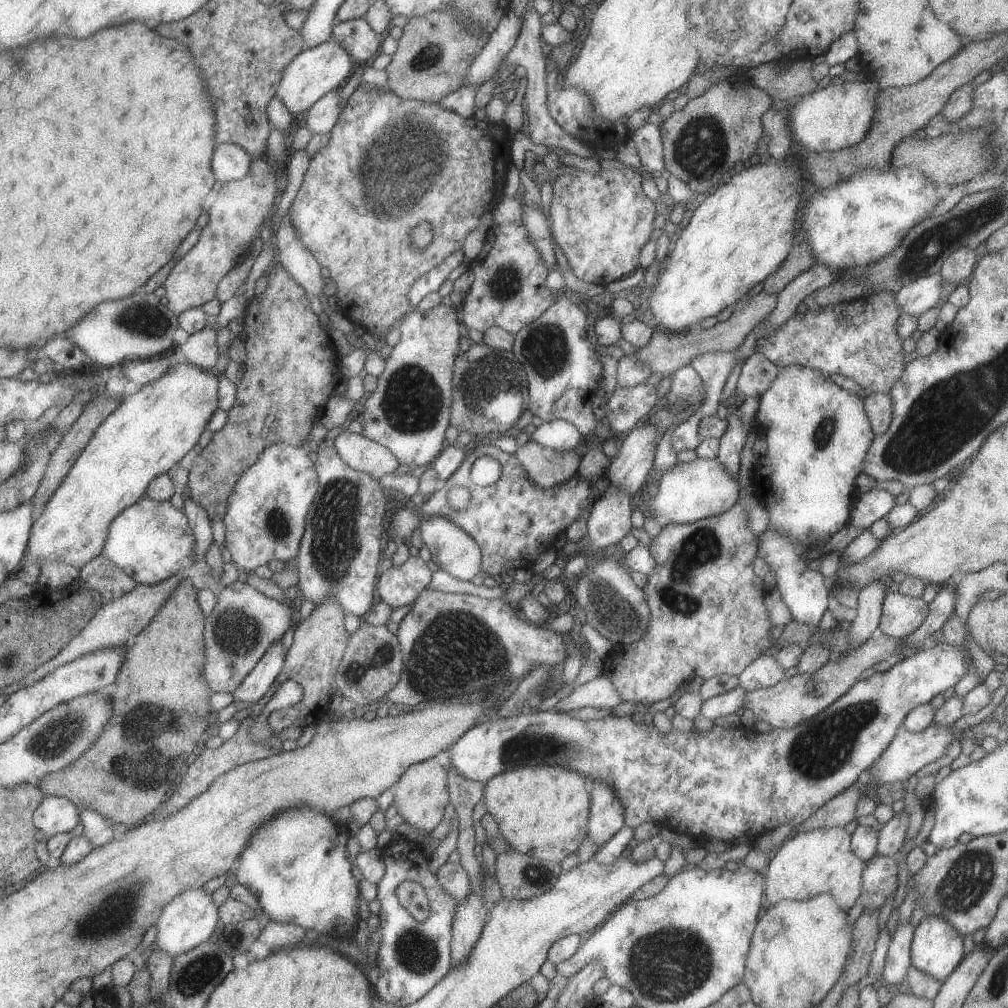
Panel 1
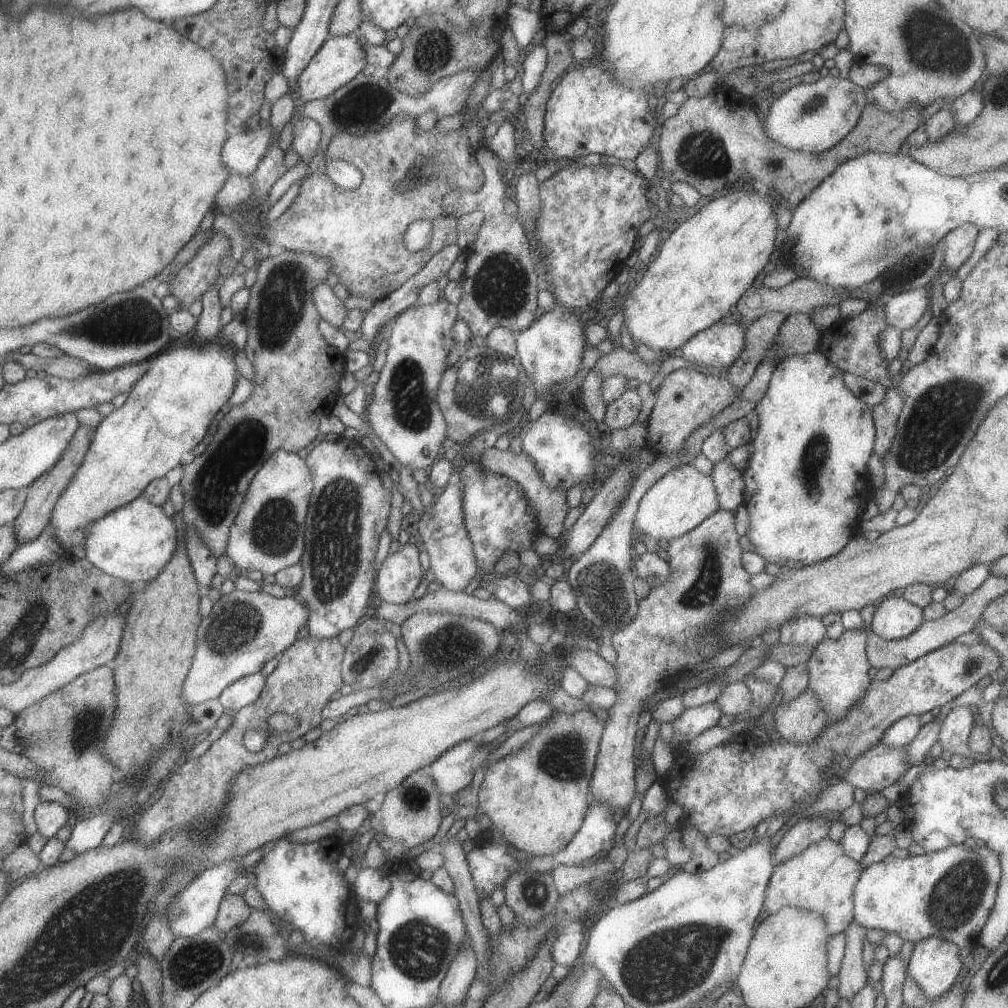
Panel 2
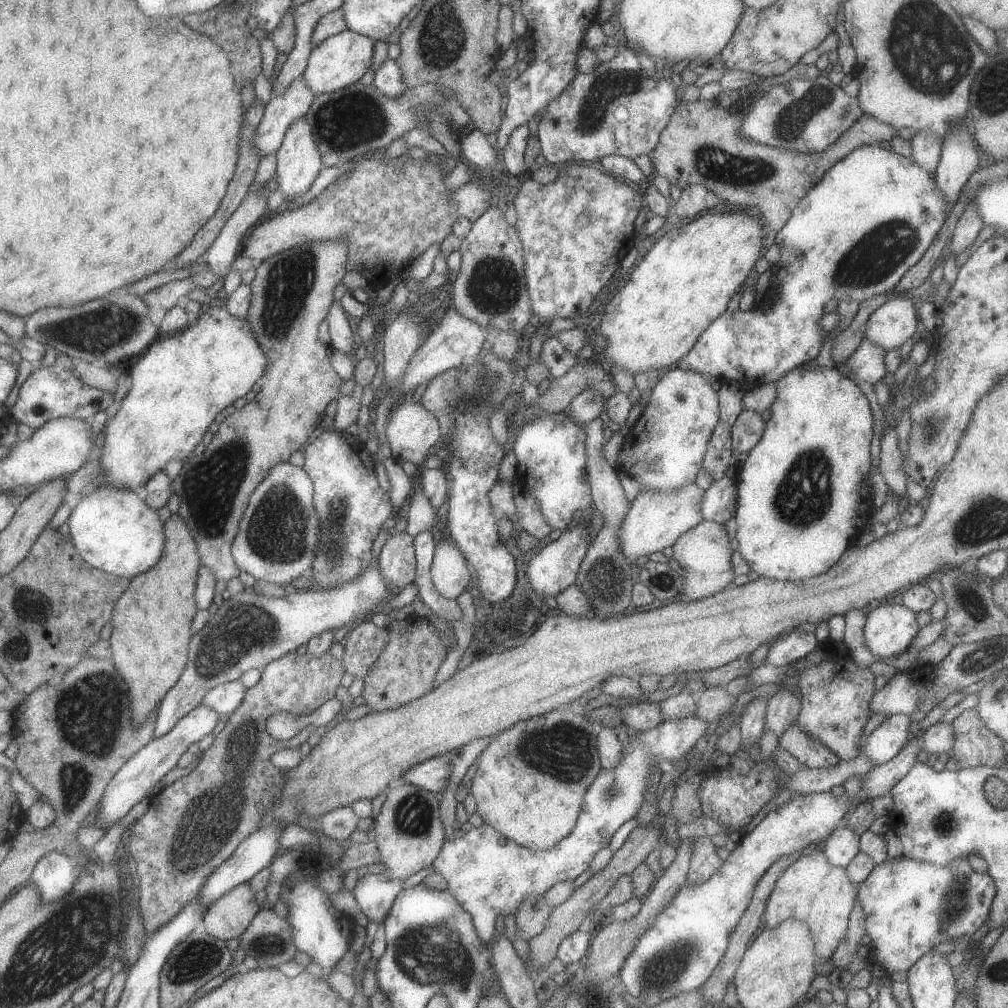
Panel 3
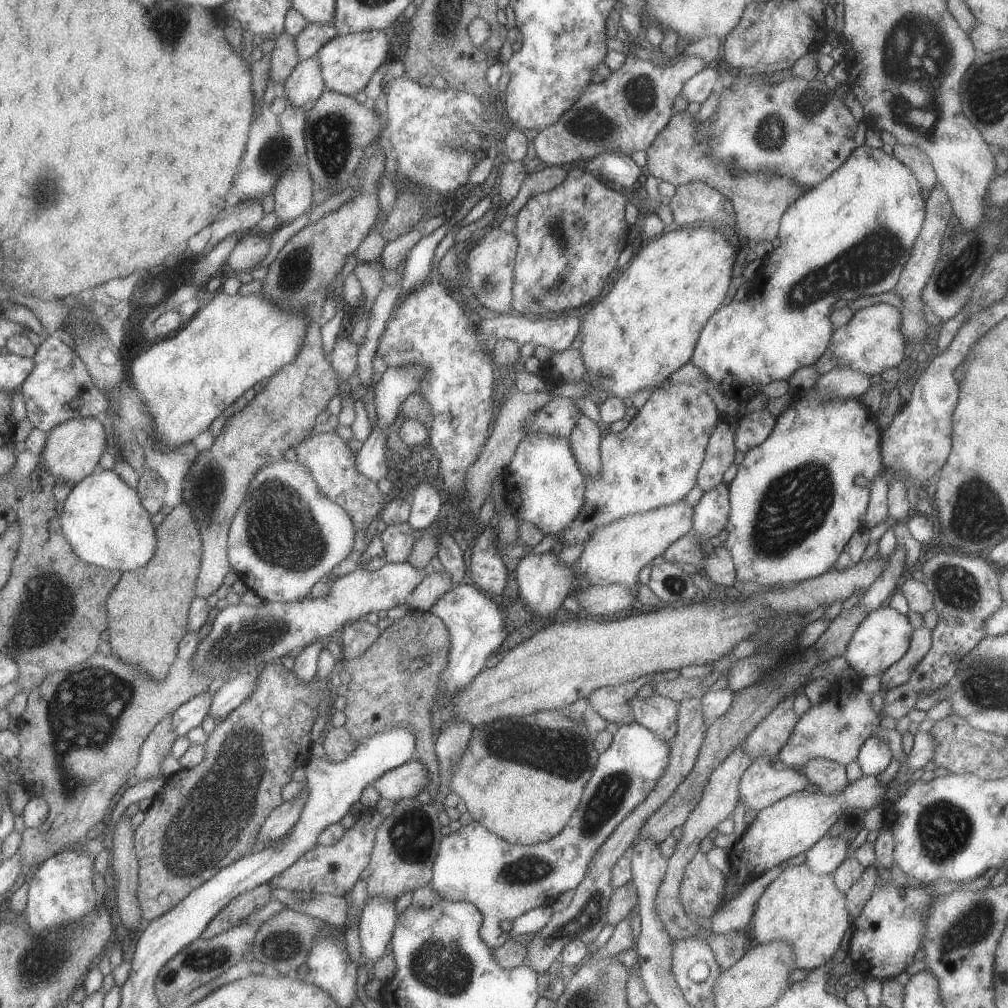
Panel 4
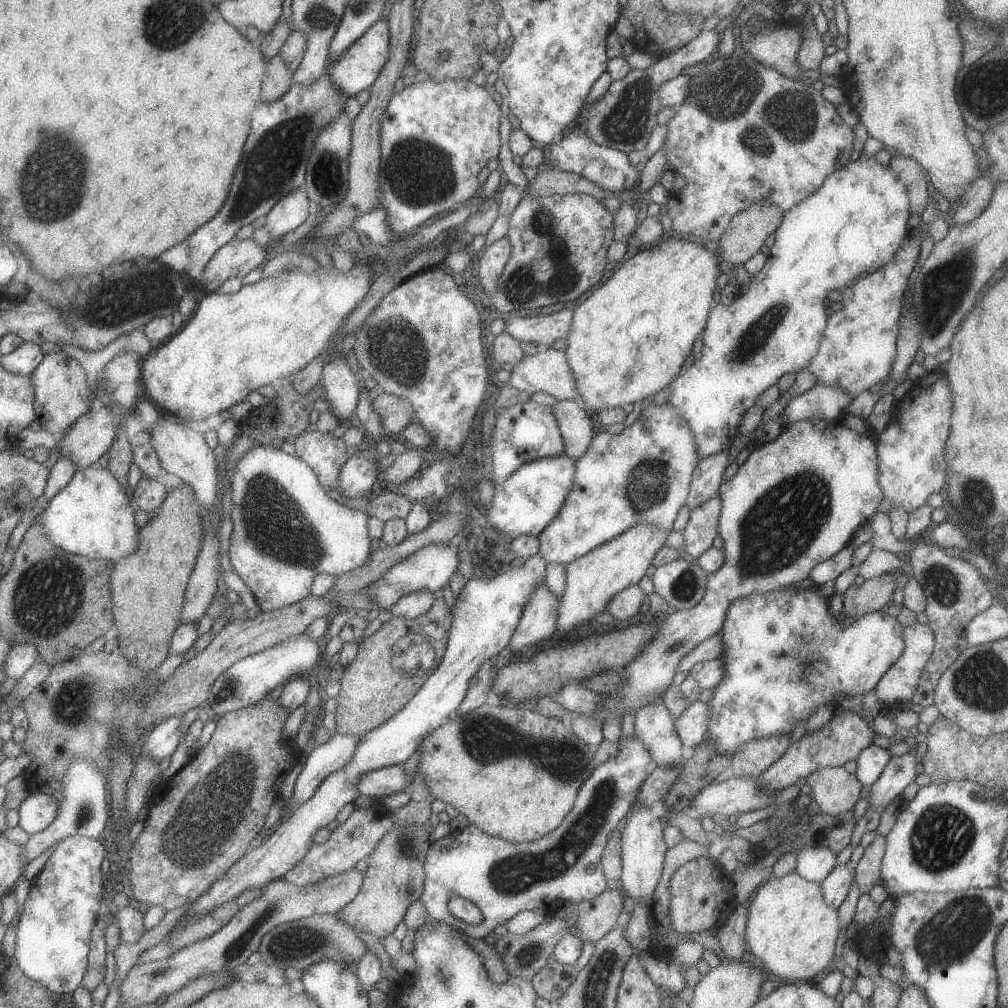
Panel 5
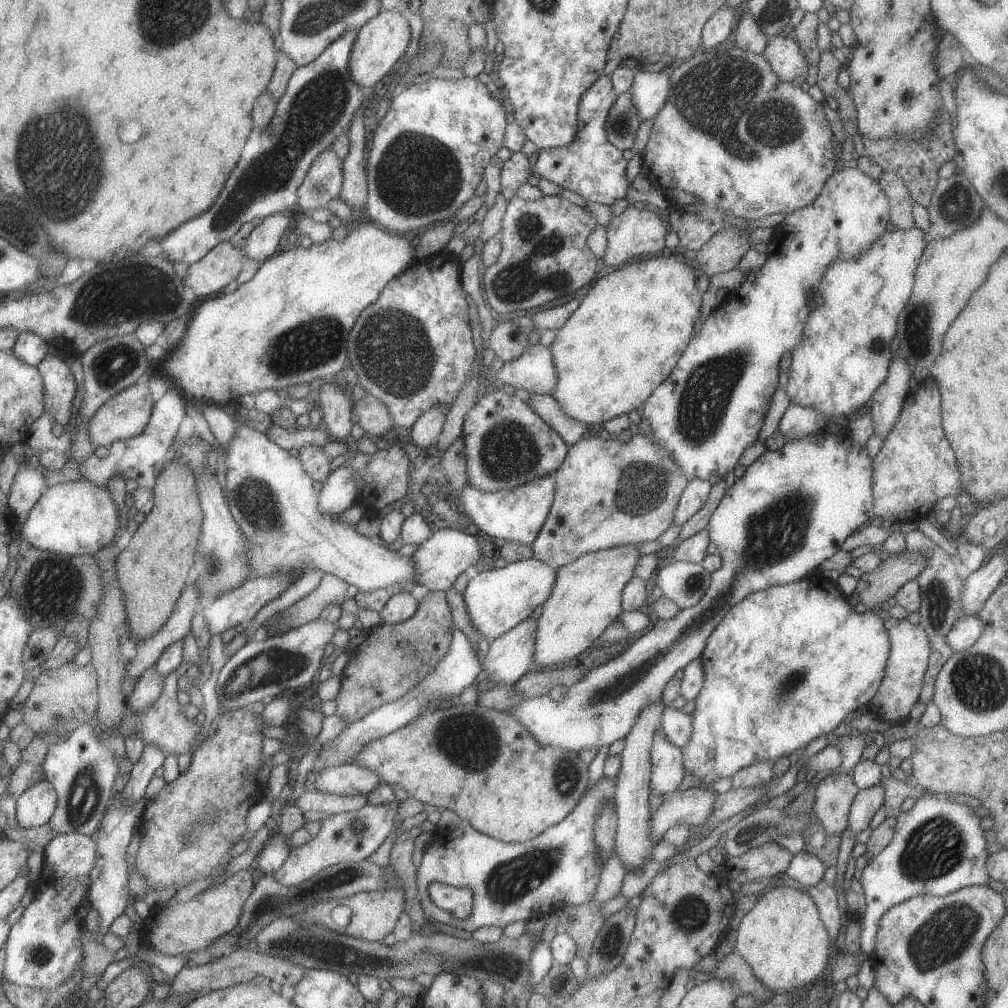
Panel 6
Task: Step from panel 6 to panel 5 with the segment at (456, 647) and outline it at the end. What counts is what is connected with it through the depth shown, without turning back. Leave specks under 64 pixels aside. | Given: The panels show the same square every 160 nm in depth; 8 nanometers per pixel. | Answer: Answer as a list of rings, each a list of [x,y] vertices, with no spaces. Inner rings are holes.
[[[334,732],[331,739],[324,744],[317,745],[296,771],[296,781],[291,799],[285,800],[288,808],[295,810],[314,796],[318,785],[332,771],[343,767],[354,754],[358,741],[364,735],[341,735]]]

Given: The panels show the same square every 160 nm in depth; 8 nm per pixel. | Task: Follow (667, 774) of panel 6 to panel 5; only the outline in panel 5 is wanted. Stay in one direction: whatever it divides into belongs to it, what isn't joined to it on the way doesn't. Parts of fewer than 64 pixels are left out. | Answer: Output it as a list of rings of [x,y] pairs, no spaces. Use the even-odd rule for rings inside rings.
[[[662,700],[641,706],[635,712],[635,735],[642,739],[658,765],[682,764],[683,742],[676,732],[672,713]]]

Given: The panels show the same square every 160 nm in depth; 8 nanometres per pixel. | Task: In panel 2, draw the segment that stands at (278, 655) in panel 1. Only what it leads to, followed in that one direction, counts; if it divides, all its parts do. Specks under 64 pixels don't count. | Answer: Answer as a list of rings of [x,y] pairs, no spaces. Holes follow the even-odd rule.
[[[262,671],[246,675],[227,686],[218,700],[222,703],[226,712],[234,714],[258,700],[266,681],[267,677],[262,674]]]

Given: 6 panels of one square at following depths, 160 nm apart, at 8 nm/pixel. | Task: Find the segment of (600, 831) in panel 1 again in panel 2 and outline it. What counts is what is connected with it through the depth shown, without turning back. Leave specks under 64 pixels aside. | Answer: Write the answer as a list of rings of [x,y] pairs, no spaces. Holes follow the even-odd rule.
[[[718,509],[705,518],[698,526],[682,536],[671,538],[668,542],[668,564],[670,576],[660,588],[654,587],[639,601],[639,611],[635,619],[613,634],[613,647],[617,652],[617,683],[614,690],[617,699],[609,708],[608,720],[601,736],[597,763],[593,770],[589,792],[591,800],[599,805],[606,805],[614,820],[619,823],[626,815],[632,799],[635,797],[635,780],[637,778],[634,748],[639,738],[636,724],[642,708],[656,692],[678,683],[691,675],[692,671],[702,666],[706,660],[727,648],[721,635],[723,623],[731,616],[745,608],[757,591],[750,583],[751,574],[742,564],[744,552],[738,543],[741,536],[736,531],[736,511]]]

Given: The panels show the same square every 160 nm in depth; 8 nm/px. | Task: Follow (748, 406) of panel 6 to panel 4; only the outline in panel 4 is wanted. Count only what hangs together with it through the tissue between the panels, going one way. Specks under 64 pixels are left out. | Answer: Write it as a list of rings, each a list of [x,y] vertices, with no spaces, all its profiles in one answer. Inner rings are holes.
[[[862,144],[826,180],[808,189],[782,215],[780,245],[765,258],[744,301],[720,307],[703,326],[691,361],[726,398],[748,402],[772,381],[788,381],[795,370],[814,365],[835,331],[831,311],[842,298],[850,302],[895,290],[922,230],[926,195],[914,173],[893,154]]]

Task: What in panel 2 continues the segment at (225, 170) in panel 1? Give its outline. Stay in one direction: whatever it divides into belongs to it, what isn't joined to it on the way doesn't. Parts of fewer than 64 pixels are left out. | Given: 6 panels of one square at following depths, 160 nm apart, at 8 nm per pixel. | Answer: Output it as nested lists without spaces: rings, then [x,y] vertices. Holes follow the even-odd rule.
[[[256,122],[246,131],[232,130],[222,149],[222,162],[228,172],[251,178],[272,142],[270,124]]]

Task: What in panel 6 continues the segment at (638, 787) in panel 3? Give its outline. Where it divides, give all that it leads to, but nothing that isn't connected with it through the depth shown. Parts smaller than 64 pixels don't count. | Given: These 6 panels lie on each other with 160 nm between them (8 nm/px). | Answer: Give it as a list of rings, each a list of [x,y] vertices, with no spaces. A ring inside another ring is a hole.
[[[602,776],[586,790],[578,806],[559,824],[546,828],[532,840],[507,843],[482,834],[470,823],[452,829],[448,836],[436,836],[417,868],[421,910],[429,922],[450,924],[474,932],[483,926],[504,928],[516,921],[551,916],[567,905],[586,904],[594,898],[603,866],[596,860],[594,824],[604,806],[614,803],[616,778]],[[442,883],[466,886],[473,894],[472,914],[464,920],[442,910],[430,898],[428,886]]]

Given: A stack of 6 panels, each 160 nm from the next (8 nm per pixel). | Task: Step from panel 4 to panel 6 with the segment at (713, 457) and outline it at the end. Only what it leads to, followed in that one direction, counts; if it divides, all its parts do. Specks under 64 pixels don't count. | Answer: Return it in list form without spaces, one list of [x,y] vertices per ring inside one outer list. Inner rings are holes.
[[[690,479],[686,490],[680,497],[674,523],[682,526],[689,518],[692,518],[706,504],[712,486],[713,484],[706,479]]]

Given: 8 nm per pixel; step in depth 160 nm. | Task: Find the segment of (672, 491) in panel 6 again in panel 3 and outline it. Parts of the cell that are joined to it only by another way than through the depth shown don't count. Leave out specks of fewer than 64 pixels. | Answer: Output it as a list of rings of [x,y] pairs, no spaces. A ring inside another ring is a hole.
[[[680,367],[670,370],[653,388],[646,410],[626,437],[620,469],[640,482],[640,491],[669,491],[695,482],[719,418],[719,391],[700,372]]]

